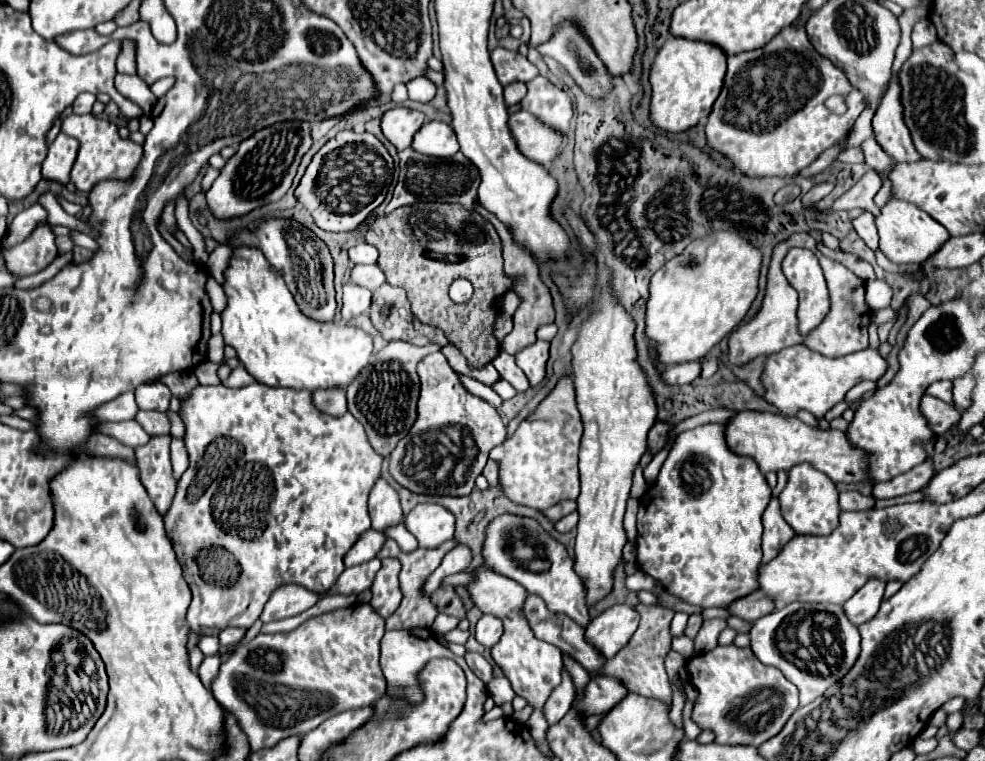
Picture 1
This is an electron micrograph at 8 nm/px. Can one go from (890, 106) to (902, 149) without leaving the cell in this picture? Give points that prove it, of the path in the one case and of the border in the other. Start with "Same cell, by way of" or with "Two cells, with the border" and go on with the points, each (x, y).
Same cell, by way of (899, 131), (896, 146)

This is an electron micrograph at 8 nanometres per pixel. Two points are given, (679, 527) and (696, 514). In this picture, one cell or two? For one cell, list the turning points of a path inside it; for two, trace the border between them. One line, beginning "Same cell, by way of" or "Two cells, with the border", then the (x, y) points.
Same cell, by way of (687, 519)

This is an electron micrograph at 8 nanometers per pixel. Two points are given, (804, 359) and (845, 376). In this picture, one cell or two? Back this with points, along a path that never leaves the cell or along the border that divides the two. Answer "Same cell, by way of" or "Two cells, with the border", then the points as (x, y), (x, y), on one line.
Same cell, by way of (824, 365)

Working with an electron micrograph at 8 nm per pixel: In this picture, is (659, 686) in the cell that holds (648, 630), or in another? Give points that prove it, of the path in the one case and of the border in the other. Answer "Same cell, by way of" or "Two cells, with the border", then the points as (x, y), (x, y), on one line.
Same cell, by way of (653, 678)

